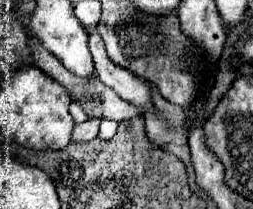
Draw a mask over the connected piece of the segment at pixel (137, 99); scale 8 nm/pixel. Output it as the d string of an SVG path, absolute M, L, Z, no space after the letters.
M88 26L88 46L90 46L90 52L92 52L92 58L94 58L94 68L98 72L98 78L110 86L112 90L116 90L118 96L122 96L126 102L138 106L140 110L144 108L152 108L150 104L150 92L148 92L148 86L142 78L134 76L132 72L116 66L106 50L104 50L104 42L100 38L98 32L94 32L94 26Z

